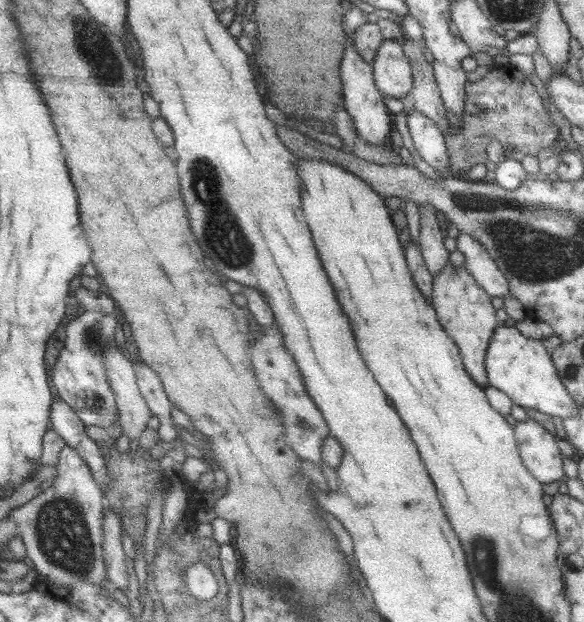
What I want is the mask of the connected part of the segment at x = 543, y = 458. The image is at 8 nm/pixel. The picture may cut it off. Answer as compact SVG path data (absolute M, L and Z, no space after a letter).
M533 419L516 421L514 438L522 465L538 482L548 484L563 475L563 455L554 436Z

